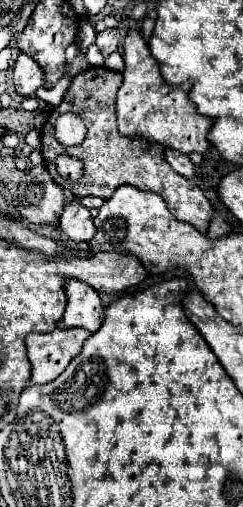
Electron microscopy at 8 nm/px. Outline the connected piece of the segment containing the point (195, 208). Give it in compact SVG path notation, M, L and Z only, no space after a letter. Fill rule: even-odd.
M91 66L89 70L77 74L71 80L71 86L63 98L63 102L51 112L43 132L41 132L41 154L43 160L47 164L47 170L51 172L53 180L63 188L69 190L73 196L99 196L103 200L111 198L111 194L115 192L115 188L119 188L121 184L131 184L139 190L153 190L159 196L163 196L169 204L169 210L175 214L177 220L189 222L193 224L197 230L205 232L213 214L213 206L211 202L205 198L203 190L199 186L195 186L195 182L183 178L181 174L177 174L165 160L165 150L157 144L145 144L145 140L133 140L127 136L121 136L117 130L117 120L115 120L115 94L117 88L123 82L123 74L121 72L113 72L107 68L97 68ZM63 112L75 112L77 116L83 118L85 126L87 126L87 136L81 144L77 146L63 146L53 134L53 122L59 114ZM61 154L69 154L77 160L83 162L83 176L77 182L65 180L63 176L59 176L55 160Z

